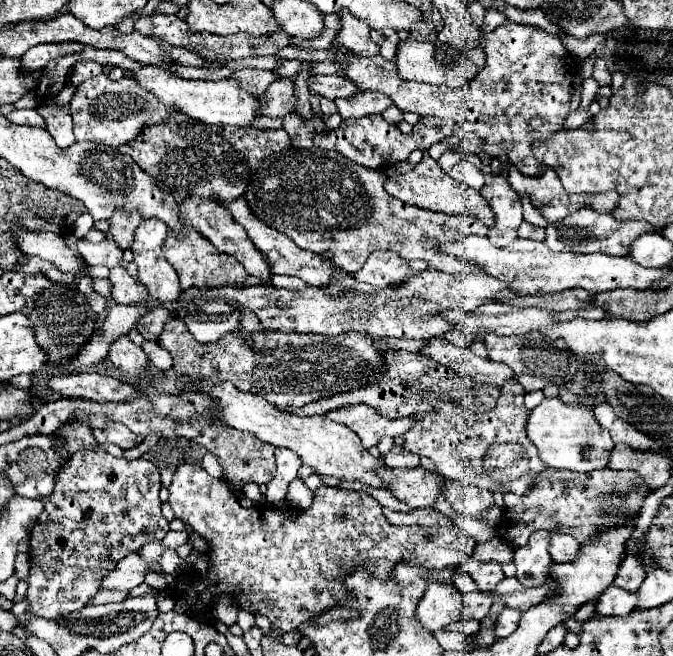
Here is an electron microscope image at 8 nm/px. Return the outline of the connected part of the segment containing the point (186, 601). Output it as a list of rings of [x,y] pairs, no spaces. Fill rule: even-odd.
[[[189,461],[181,463],[175,471],[173,483],[169,487],[169,505],[173,507],[177,519],[189,523],[193,531],[201,537],[209,539],[209,559],[211,565],[207,571],[189,569],[181,573],[173,585],[171,595],[175,599],[175,613],[183,613],[201,621],[201,615],[211,607],[211,601],[221,593],[231,593],[237,605],[251,615],[265,615],[277,629],[293,631],[297,629],[307,617],[315,617],[315,613],[323,613],[329,609],[339,607],[335,601],[329,581],[343,579],[353,569],[367,569],[373,577],[391,579],[393,569],[397,563],[419,565],[425,569],[443,569],[449,565],[461,565],[467,557],[473,555],[475,541],[469,537],[467,531],[459,527],[395,527],[383,515],[383,507],[375,497],[367,491],[353,491],[353,489],[339,489],[339,487],[319,487],[313,493],[313,503],[309,509],[277,509],[271,503],[257,503],[253,507],[241,507],[237,497],[231,493],[225,481],[213,479],[201,465],[193,465]]]

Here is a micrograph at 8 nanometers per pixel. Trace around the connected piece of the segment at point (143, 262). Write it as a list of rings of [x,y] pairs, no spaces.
[[[145,219],[135,231],[135,243],[131,247],[139,267],[137,281],[145,285],[149,295],[161,303],[173,303],[181,293],[177,273],[163,257],[167,233],[169,229],[163,221]]]

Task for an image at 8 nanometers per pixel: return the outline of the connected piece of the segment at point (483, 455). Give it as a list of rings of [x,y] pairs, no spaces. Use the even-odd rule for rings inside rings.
[[[509,379],[501,387],[497,407],[487,413],[473,413],[453,401],[433,399],[433,407],[439,407],[435,413],[421,415],[415,425],[405,433],[405,449],[429,457],[439,467],[439,473],[445,479],[457,479],[465,485],[475,485],[491,491],[513,491],[525,495],[531,489],[531,483],[545,469],[537,451],[533,449],[525,425],[529,409],[523,403],[525,389],[515,379]]]

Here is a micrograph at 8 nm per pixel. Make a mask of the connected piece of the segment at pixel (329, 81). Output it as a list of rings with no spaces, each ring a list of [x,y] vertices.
[[[313,75],[313,77],[309,77],[307,85],[311,91],[315,91],[323,97],[329,97],[329,99],[353,97],[361,91],[359,85],[355,85],[353,81],[347,81],[339,75]]]

